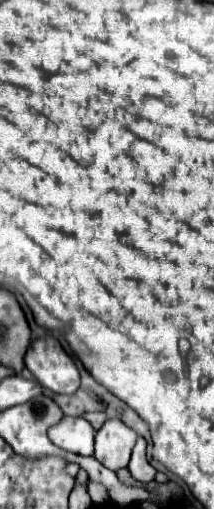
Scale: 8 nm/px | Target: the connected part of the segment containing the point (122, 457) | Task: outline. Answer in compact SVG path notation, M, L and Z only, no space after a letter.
M107 420L95 436L95 458L117 472L127 468L131 450L137 442L137 434L121 420Z

